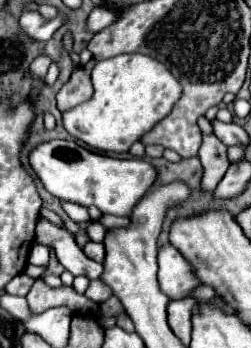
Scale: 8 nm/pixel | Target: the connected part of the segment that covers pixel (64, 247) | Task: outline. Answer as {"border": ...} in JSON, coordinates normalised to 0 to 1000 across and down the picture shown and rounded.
{"border":[[[151,626],[143,638],[143,695],[215,713],[231,753],[287,782],[295,793],[343,793],[359,805],[382,805],[406,787],[406,759],[359,747],[327,713],[303,701],[303,684],[287,667],[271,667],[247,649],[223,649],[215,638],[183,626]]]}

